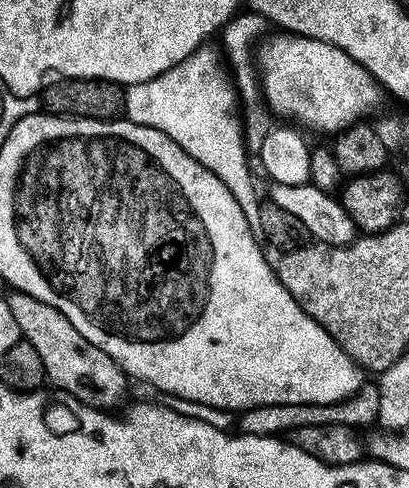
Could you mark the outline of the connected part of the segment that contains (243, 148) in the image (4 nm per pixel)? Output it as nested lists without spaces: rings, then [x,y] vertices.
[[[210,49],[193,52],[181,60],[181,64],[169,68],[169,72],[153,76],[153,80],[126,87],[123,114],[128,122],[165,132],[186,154],[209,168],[209,172],[233,192],[233,200],[241,204],[249,228],[259,236],[262,235],[261,195],[247,163],[249,151],[245,122],[241,117],[241,99],[220,51]]]

